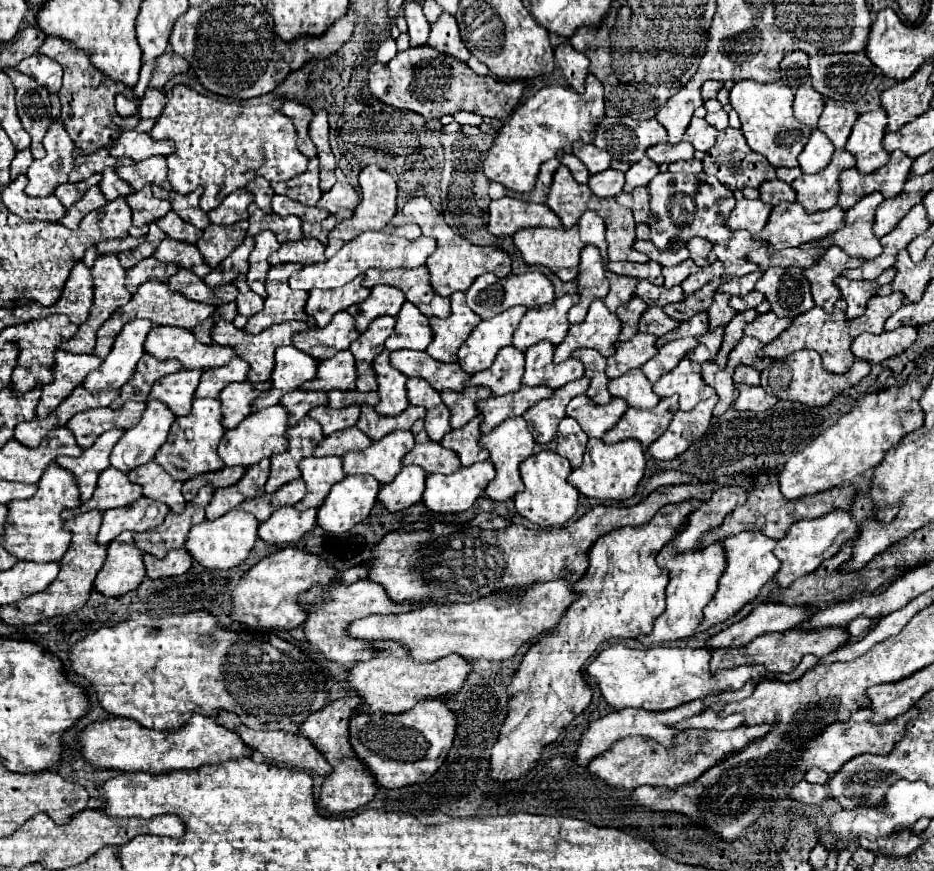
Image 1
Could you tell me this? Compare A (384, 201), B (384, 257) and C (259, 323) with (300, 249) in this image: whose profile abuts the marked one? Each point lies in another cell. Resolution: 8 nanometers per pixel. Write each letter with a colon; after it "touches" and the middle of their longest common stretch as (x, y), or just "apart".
A: touches (324, 253)
B: touches (314, 262)
C: touches (288, 262)

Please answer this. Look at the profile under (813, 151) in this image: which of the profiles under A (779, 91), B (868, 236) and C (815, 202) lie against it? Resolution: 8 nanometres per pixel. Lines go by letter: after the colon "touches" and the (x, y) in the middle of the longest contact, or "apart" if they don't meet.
A: touches (803, 148)
B: apart
C: touches (824, 168)

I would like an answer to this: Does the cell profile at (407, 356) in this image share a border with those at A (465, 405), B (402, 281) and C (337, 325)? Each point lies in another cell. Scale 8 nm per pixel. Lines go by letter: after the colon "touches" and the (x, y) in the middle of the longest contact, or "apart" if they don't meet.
A: touches (454, 389)
B: apart
C: apart

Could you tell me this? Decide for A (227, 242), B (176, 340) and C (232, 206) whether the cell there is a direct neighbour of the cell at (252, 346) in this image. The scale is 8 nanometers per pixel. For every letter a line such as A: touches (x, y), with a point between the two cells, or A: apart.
A: apart
B: touches (225, 345)
C: apart

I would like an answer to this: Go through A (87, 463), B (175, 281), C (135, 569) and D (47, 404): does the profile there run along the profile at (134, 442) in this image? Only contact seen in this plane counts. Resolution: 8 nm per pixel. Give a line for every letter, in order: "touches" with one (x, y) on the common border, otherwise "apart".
A: touches (113, 447)
B: apart
C: apart
D: apart

